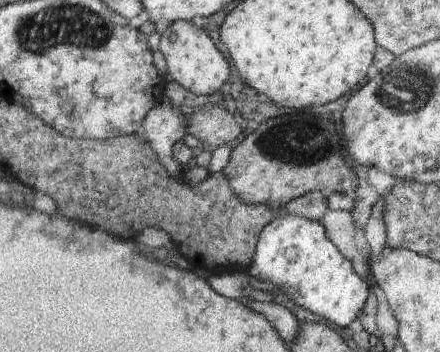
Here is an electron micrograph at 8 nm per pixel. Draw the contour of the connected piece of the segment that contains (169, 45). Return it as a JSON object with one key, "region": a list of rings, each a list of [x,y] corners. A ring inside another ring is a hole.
{"region":[[[191,21],[170,23],[161,33],[158,49],[164,56],[167,72],[172,76],[172,80],[196,96],[208,96],[208,94],[216,92],[226,82],[228,74],[231,74],[226,60],[220,56],[220,52],[212,44],[212,40]]]}

